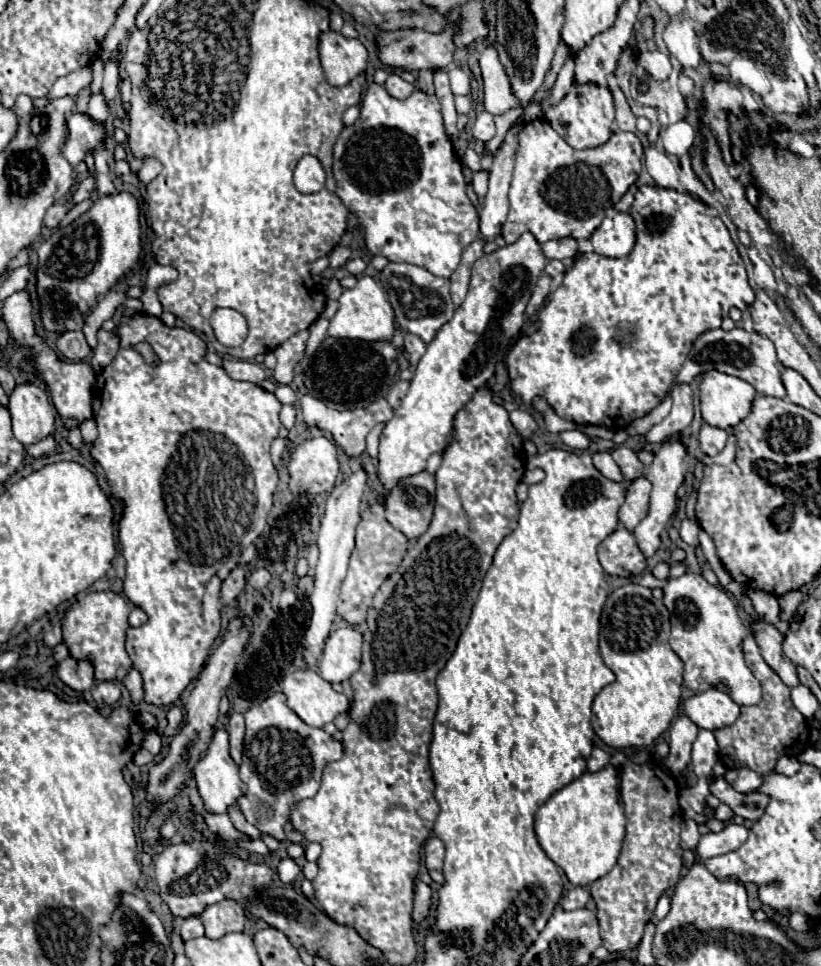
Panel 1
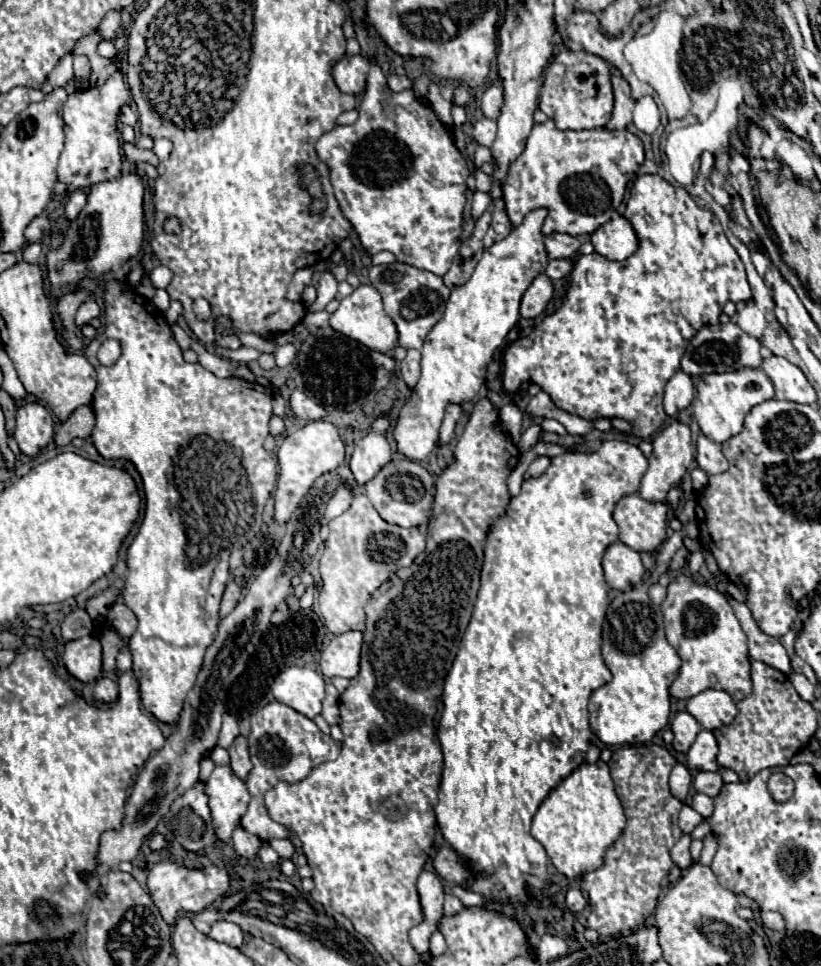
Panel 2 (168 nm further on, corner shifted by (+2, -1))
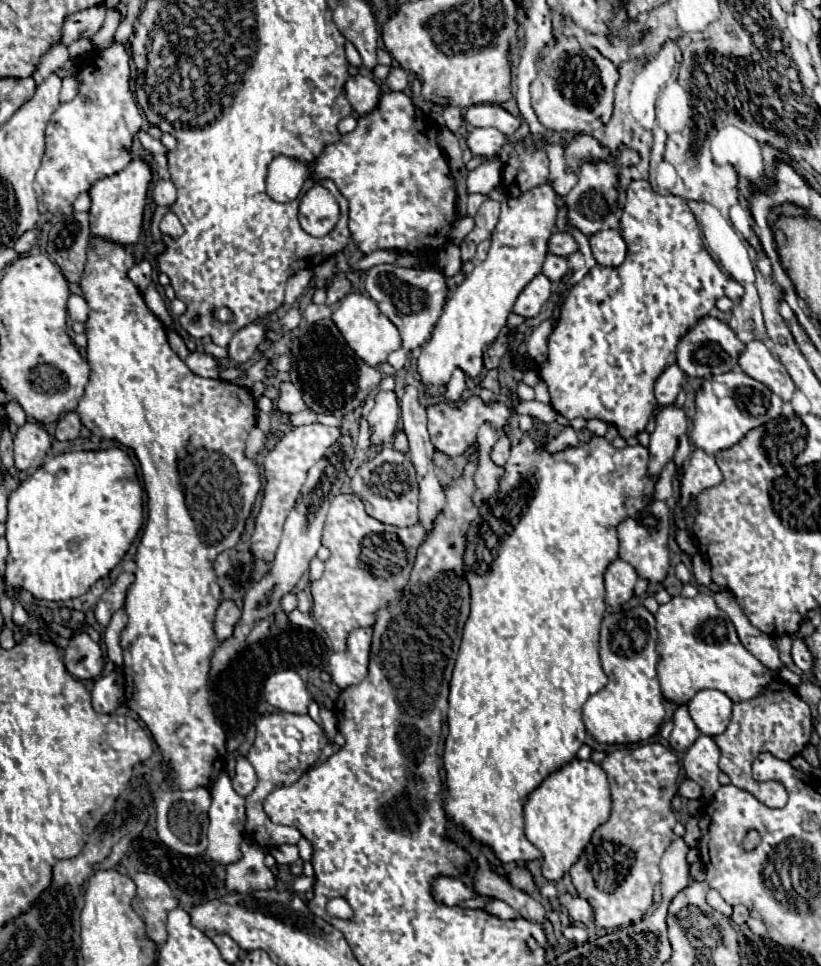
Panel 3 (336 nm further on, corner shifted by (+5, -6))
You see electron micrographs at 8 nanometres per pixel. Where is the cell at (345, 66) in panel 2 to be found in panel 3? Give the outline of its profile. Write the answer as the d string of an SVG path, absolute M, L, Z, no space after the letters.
M352 76L346 82L346 98L352 104L352 108L358 112L358 116L370 114L380 100L380 86L368 78L368 76Z

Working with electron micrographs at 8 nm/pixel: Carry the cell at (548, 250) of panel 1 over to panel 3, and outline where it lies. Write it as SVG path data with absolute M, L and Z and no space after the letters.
M554 232L550 242L548 242L548 250L552 254L556 254L556 256L570 256L572 252L578 250L578 244L576 244L576 240L570 234Z

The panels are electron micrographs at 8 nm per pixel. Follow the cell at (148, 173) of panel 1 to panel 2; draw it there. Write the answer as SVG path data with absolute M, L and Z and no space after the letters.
M157 139L155 145L153 145L153 153L159 157L159 161L165 161L169 157L171 149L173 149L173 145L167 139Z

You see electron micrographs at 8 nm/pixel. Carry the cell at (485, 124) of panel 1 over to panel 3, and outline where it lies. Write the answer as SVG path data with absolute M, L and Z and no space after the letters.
M474 128L468 134L468 148L474 156L494 158L504 146L504 134L496 128Z

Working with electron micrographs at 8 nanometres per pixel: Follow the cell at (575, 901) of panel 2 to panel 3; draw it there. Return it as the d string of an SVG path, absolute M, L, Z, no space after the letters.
M572 898L568 904L568 914L574 922L582 922L582 924L588 924L594 920L594 912L592 912L592 906L584 900L584 898Z

